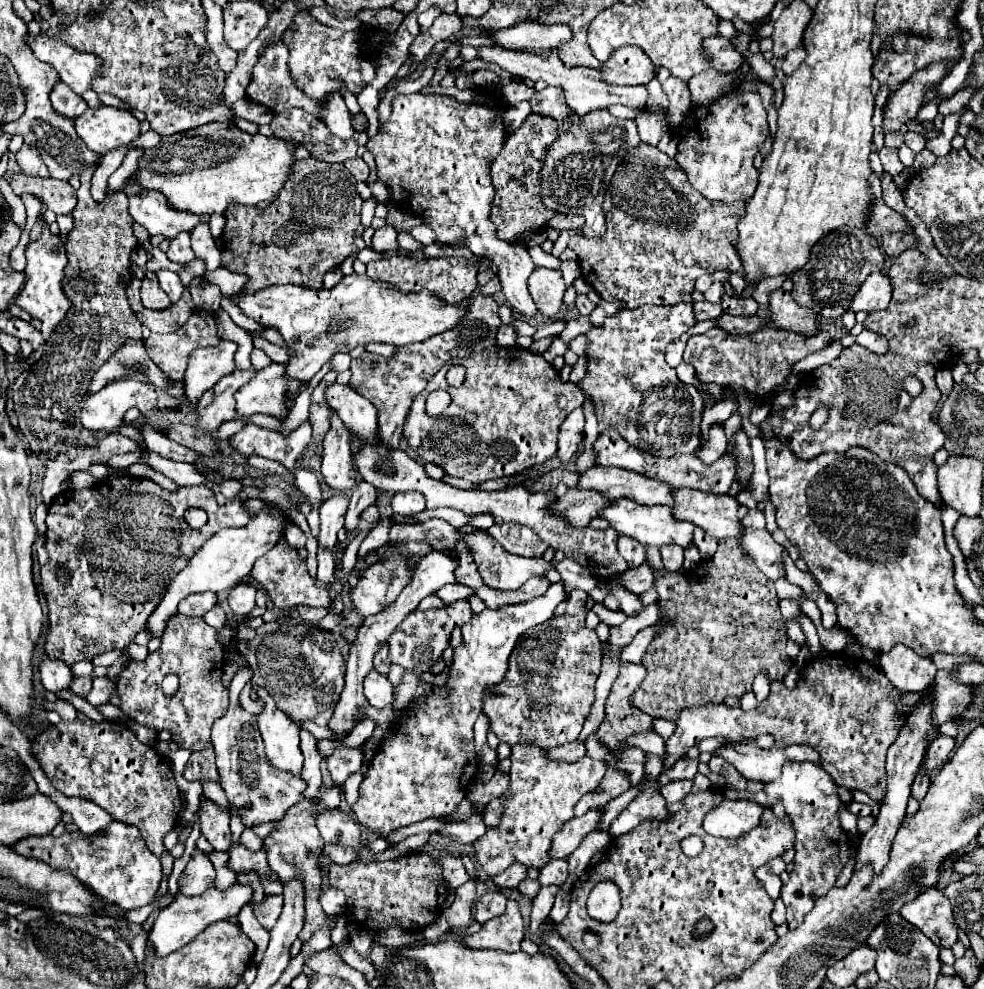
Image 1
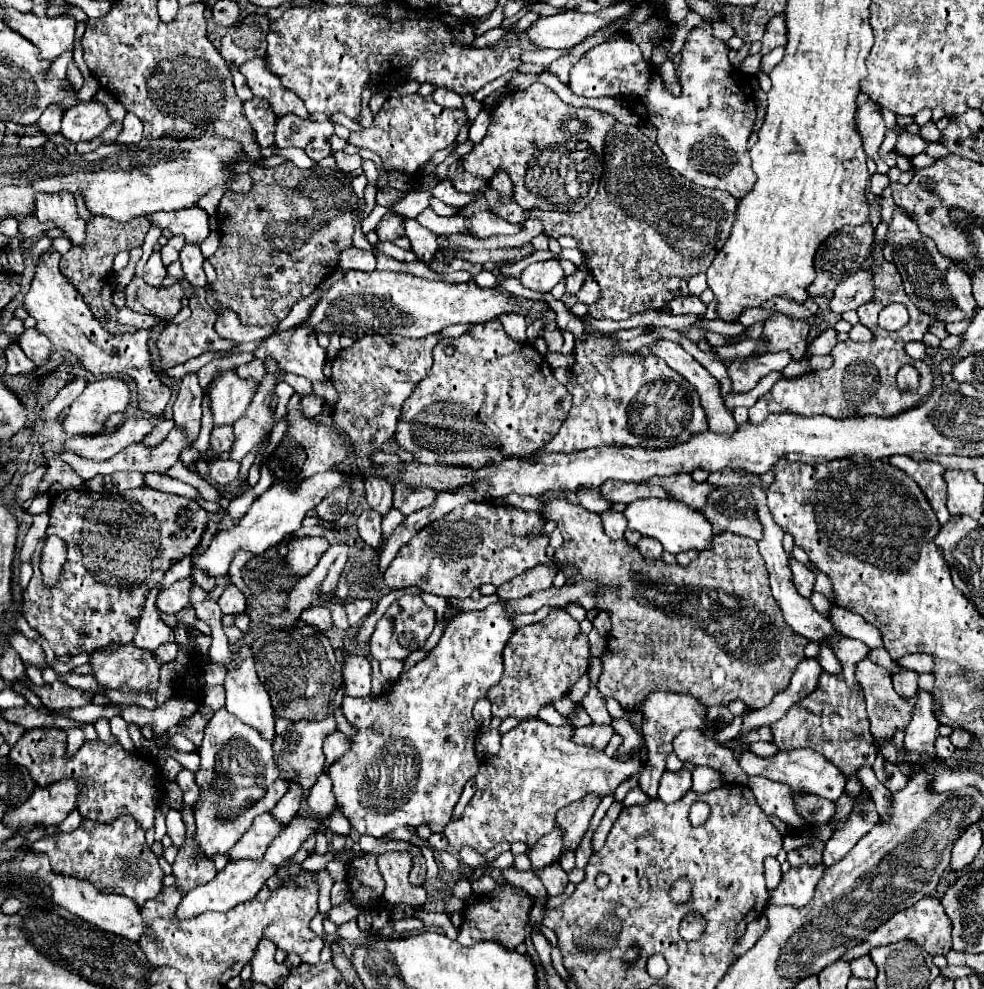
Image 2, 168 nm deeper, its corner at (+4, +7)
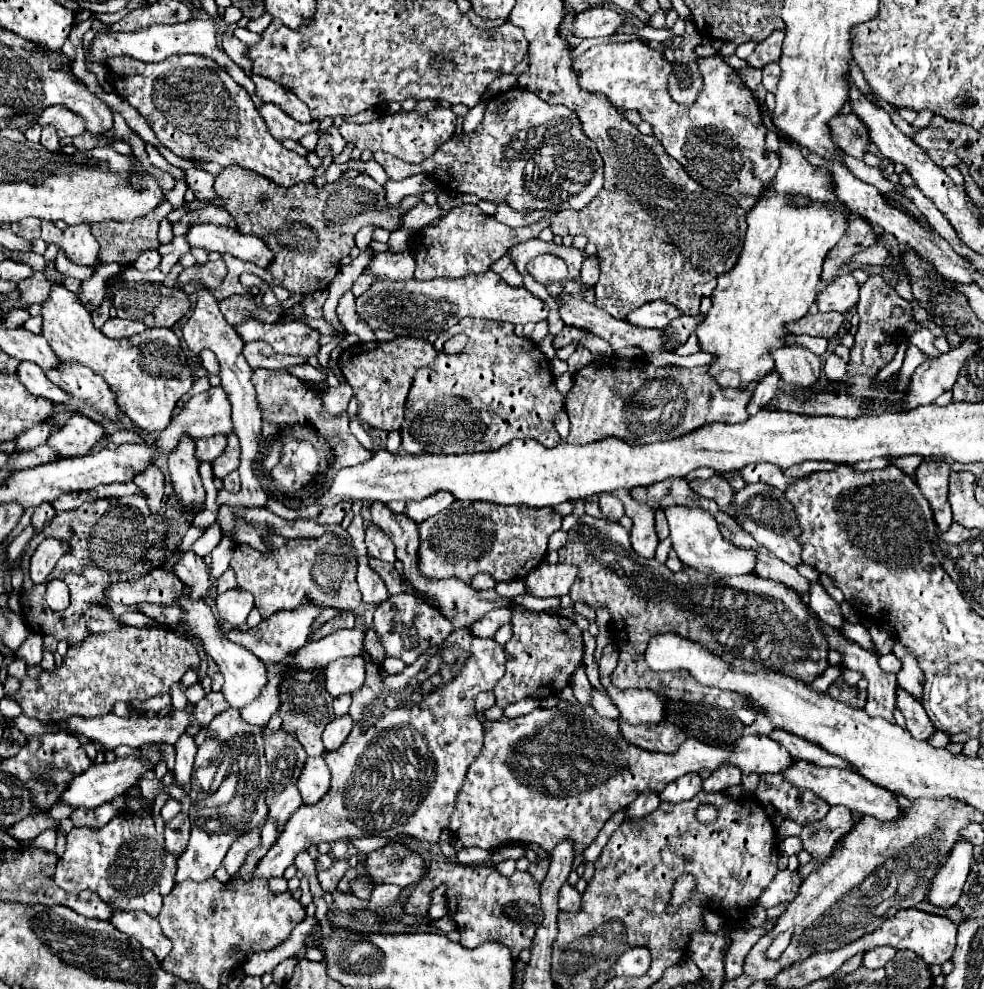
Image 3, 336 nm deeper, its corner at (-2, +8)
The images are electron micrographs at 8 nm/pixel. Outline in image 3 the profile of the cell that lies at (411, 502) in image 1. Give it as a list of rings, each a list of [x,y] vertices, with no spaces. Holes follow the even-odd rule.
[[[439,491],[439,493],[431,495],[431,497],[423,499],[423,501],[417,501],[417,503],[411,501],[411,503],[407,503],[407,515],[409,515],[415,523],[421,523],[421,521],[437,515],[437,513],[443,511],[445,507],[449,507],[451,501],[455,501],[455,497],[453,497],[451,493]]]

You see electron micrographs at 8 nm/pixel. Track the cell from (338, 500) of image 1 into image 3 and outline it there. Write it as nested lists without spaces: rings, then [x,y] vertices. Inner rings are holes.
[[[331,533],[319,539],[290,539],[287,545],[273,553],[237,545],[231,569],[237,575],[237,585],[255,597],[255,607],[259,607],[261,617],[269,617],[281,609],[295,609],[299,603],[305,603],[305,599],[315,599],[315,603],[323,603],[323,607],[351,611],[361,603],[361,591],[355,581],[355,555]]]

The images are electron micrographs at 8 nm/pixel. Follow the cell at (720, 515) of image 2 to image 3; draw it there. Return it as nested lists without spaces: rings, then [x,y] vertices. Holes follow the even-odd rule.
[[[765,483],[747,485],[741,491],[733,495],[733,507],[735,507],[735,521],[753,535],[753,539],[767,547],[771,553],[775,553],[781,561],[789,565],[799,565],[799,543],[795,535],[799,535],[799,525],[795,523],[795,513],[791,511],[791,503],[785,499],[783,491],[775,487],[767,487]]]

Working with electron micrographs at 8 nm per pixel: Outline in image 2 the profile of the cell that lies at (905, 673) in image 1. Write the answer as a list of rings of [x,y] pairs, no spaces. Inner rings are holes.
[[[901,668],[899,674],[893,674],[893,688],[899,696],[909,698],[913,694],[917,694],[917,678],[919,674],[907,668]]]

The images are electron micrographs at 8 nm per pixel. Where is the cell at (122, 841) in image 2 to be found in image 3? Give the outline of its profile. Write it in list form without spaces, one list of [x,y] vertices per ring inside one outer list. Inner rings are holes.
[[[119,813],[101,829],[71,829],[67,849],[57,861],[55,883],[67,893],[91,889],[111,907],[147,911],[151,917],[157,917],[163,897],[175,887],[175,867],[177,861],[165,851],[163,837],[155,831],[151,817]]]

